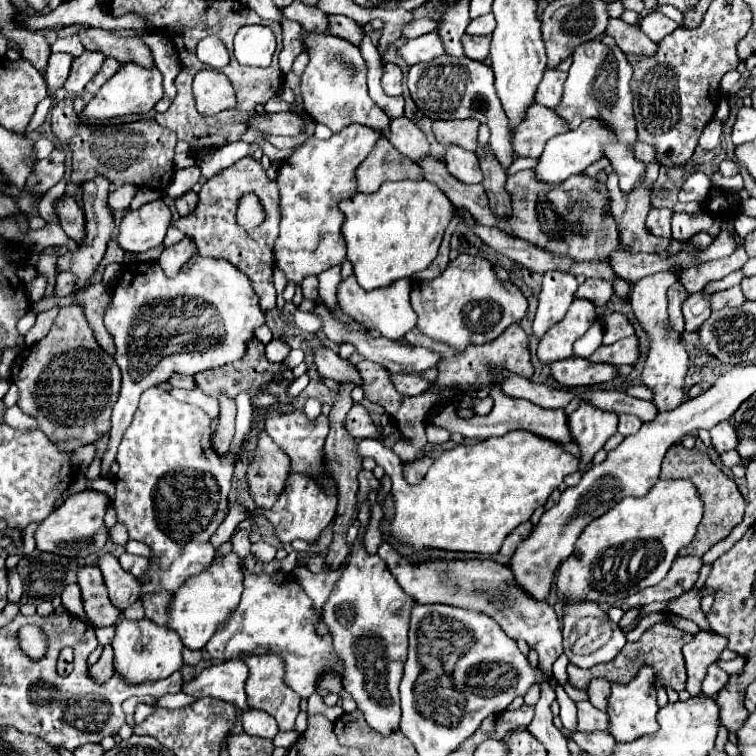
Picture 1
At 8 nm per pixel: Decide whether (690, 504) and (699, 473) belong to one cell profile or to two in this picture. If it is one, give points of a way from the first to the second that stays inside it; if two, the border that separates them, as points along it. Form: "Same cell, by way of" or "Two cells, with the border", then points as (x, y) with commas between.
Two cells, with the border (659, 479), (687, 480), (695, 486), (698, 496), (702, 499), (703, 516), (698, 524), (696, 535), (688, 546), (680, 550), (679, 555)

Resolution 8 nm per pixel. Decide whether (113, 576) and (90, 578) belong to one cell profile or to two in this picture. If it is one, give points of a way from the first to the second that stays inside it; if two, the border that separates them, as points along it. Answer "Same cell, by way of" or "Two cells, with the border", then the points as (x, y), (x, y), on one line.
Two cells, with the border (96, 565), (98, 565), (98, 568), (100, 568), (101, 570), (104, 579), (104, 584), (108, 589), (110, 600), (117, 607), (119, 607), (121, 611)

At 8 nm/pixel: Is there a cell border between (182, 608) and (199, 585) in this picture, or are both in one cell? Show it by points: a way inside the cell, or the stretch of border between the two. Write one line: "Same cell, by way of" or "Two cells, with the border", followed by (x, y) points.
Same cell, by way of (180, 604)

